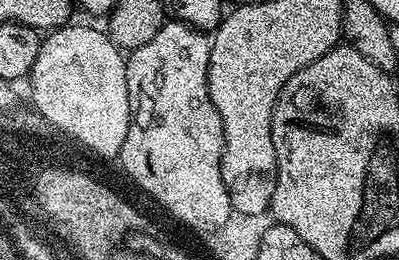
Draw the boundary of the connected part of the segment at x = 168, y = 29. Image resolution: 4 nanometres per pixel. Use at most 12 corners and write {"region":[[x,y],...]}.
{"region":[[167,21],[126,59],[120,167],[222,223],[224,129],[207,32]]}

